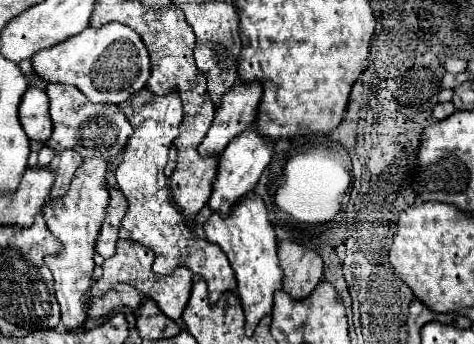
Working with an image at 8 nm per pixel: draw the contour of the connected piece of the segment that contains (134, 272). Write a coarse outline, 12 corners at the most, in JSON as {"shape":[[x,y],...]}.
{"shape":[[119,240],[91,286],[101,296],[125,282],[179,320],[191,296],[193,274],[151,272],[155,254]]}

